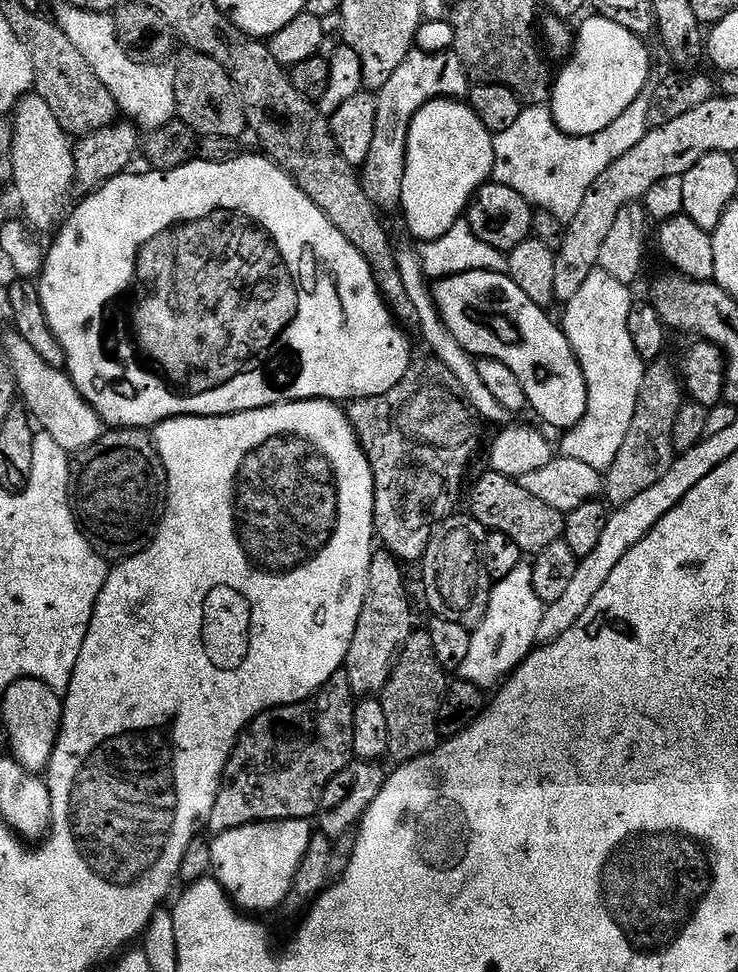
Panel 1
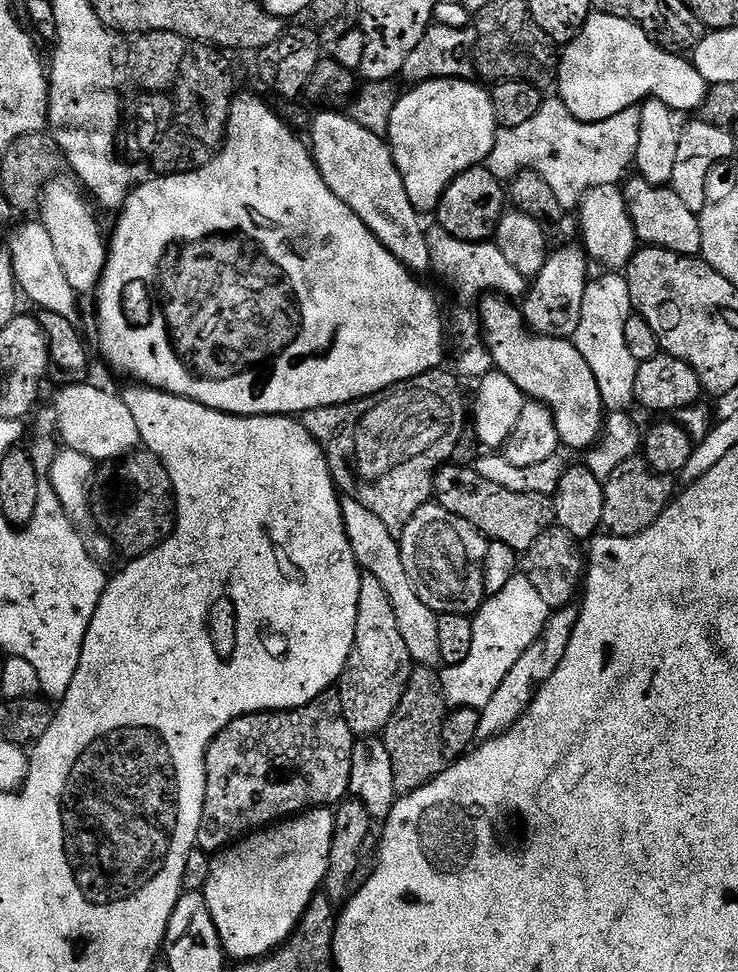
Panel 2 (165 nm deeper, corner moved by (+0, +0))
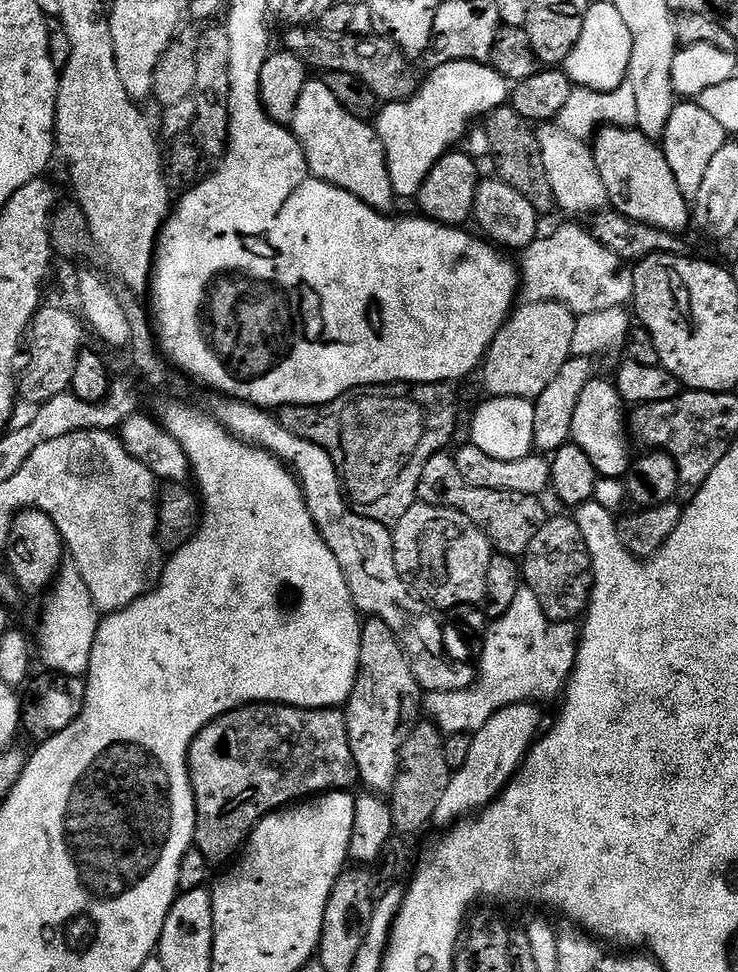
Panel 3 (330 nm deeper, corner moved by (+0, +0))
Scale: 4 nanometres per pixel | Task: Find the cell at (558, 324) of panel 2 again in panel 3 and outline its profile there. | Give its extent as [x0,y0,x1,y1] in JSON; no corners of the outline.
[482,303,577,401]

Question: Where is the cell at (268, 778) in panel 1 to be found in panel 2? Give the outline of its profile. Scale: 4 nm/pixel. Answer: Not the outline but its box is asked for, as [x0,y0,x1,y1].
[196,690,354,854]

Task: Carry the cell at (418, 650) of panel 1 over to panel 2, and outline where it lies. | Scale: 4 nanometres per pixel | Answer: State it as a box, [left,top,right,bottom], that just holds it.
[382,665,448,795]

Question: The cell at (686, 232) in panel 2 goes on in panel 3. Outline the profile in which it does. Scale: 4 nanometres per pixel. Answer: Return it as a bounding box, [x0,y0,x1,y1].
[590,126,694,234]

